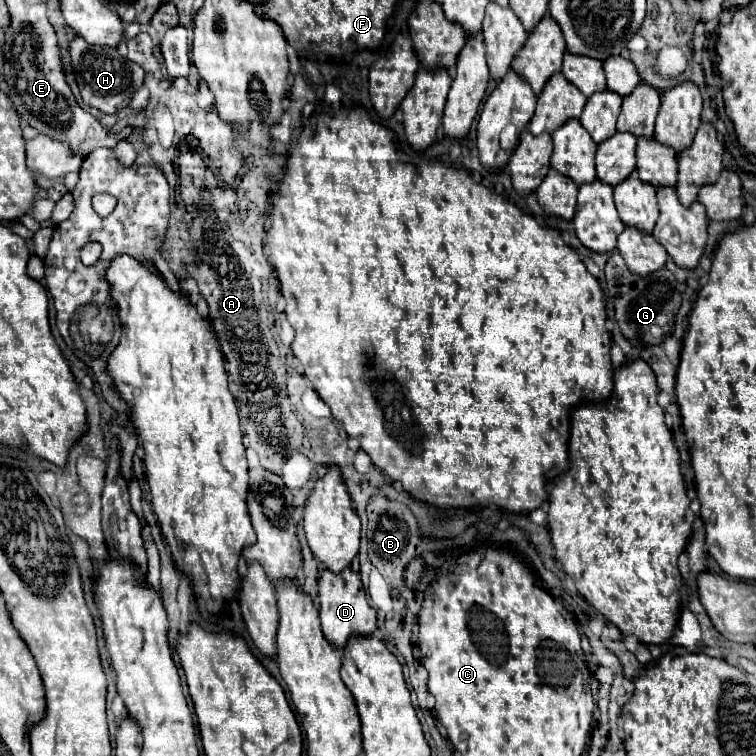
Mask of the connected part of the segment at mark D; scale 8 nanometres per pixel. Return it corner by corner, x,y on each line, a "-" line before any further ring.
352,569
342,571
340,575
332,575
332,571
324,571
320,577
320,619
322,619
322,631
324,637
332,643
336,649
344,649
352,635
372,635
376,631
376,611
368,605
360,575

